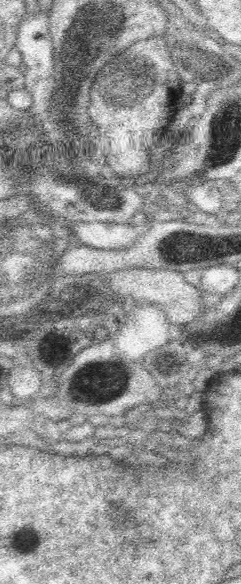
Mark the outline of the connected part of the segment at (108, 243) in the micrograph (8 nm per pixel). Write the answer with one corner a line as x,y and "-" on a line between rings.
74,222
66,226
72,226
78,242
92,248
118,250
131,245
138,236
136,228
116,222

